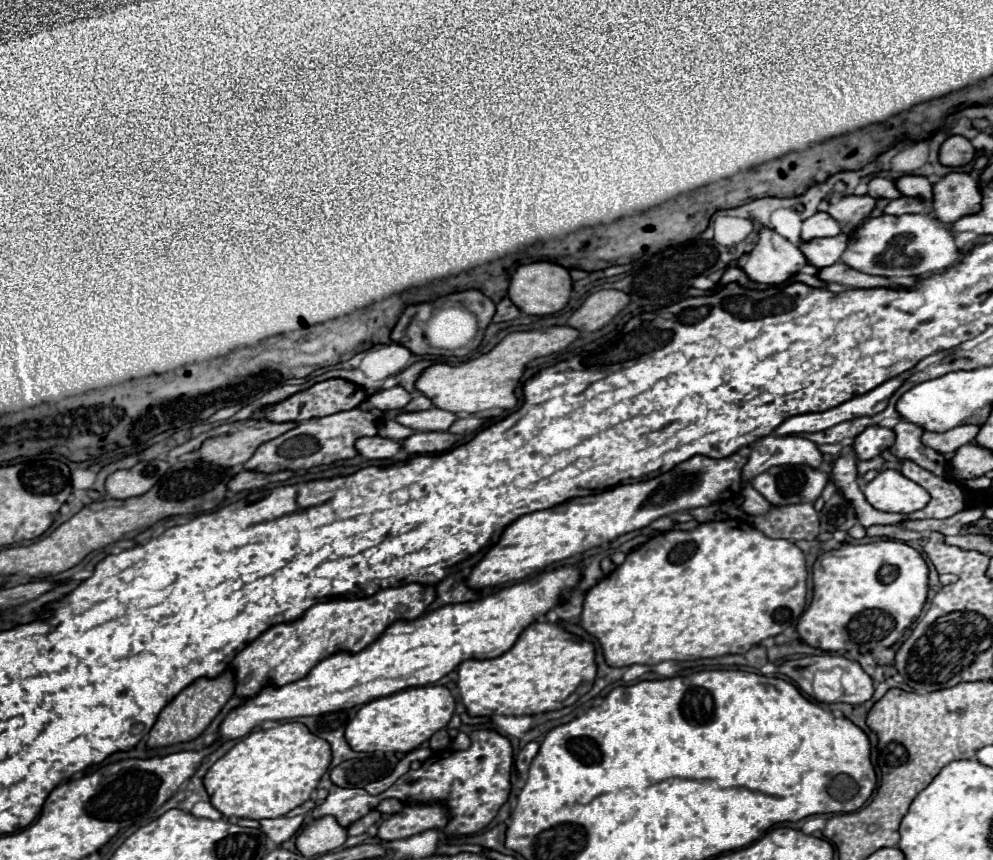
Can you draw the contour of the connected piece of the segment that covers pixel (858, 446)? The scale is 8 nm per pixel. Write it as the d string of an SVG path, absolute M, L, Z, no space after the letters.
M870 426L862 434L856 436L854 452L856 452L858 460L872 460L872 458L880 456L884 450L888 450L892 440L894 440L894 432L890 428Z

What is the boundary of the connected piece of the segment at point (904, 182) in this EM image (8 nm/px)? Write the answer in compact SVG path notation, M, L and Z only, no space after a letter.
M902 176L896 180L896 188L904 196L932 200L932 182L926 176Z

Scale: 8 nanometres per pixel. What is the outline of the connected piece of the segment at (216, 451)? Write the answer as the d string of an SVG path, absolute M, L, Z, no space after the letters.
M264 418L264 420L254 422L254 426L248 426L240 432L206 440L200 448L200 454L204 462L214 462L218 466L232 468L232 466L248 462L260 444L274 440L276 436L282 436L284 432L292 428L296 428L294 422L278 424Z

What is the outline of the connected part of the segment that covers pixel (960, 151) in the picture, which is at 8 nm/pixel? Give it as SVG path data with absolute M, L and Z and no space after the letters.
M950 136L940 148L940 162L950 168L966 166L976 158L976 150L970 140L962 136Z

